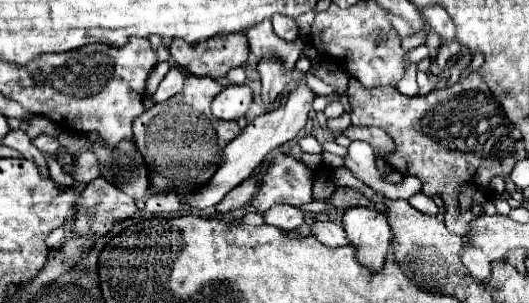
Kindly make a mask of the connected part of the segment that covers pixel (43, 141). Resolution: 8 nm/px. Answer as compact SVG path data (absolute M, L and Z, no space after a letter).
M38 135L36 139L32 139L32 143L42 151L42 153L56 153L58 151L58 141L56 137L50 137L50 135Z

